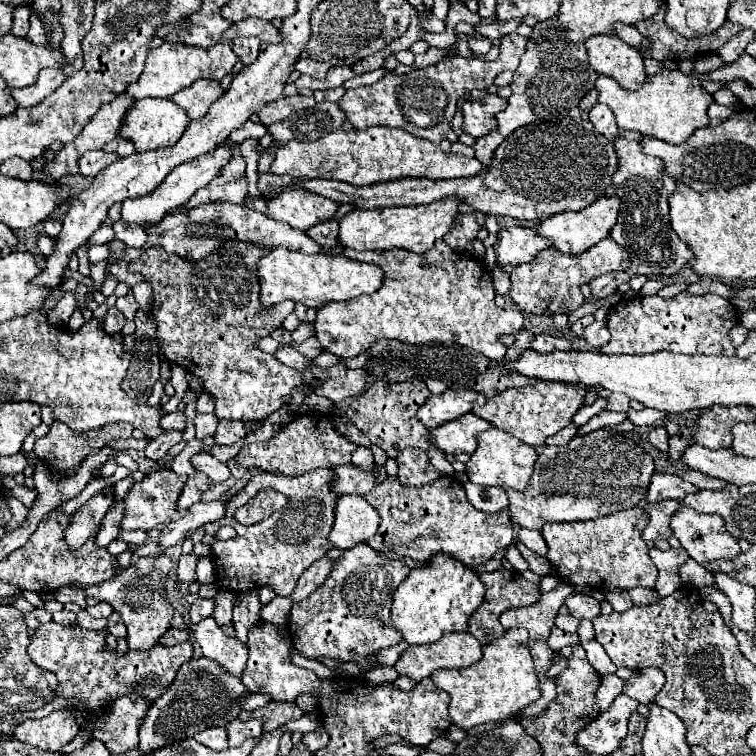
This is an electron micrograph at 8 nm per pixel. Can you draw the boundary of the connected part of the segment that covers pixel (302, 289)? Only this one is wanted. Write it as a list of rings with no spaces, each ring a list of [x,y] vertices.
[[[275,247],[265,257],[259,259],[257,277],[259,277],[259,287],[261,287],[259,289],[259,301],[265,307],[271,307],[271,305],[277,305],[281,301],[291,299],[295,303],[303,303],[305,307],[319,309],[321,305],[331,303],[331,301],[349,301],[349,299],[365,295],[365,293],[367,295],[375,293],[383,283],[383,271],[379,267],[375,267],[375,265],[367,265],[367,263],[361,263],[361,261],[351,261],[345,255],[339,255],[339,257],[305,255],[305,253],[299,253],[299,251],[289,251],[285,247]]]

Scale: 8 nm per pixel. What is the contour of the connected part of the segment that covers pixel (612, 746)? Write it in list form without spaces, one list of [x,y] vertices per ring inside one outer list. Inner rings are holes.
[[[617,695],[613,705],[601,713],[595,721],[591,721],[579,735],[577,735],[577,745],[585,747],[587,753],[613,753],[619,749],[619,741],[627,733],[627,721],[631,713],[637,709],[637,701],[633,701],[627,695]]]

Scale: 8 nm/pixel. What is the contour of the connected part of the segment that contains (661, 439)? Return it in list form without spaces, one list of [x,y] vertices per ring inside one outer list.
[[[661,425],[653,427],[653,431],[649,433],[649,441],[651,441],[651,445],[653,445],[655,449],[659,449],[659,451],[667,451],[667,449],[669,449],[669,445],[667,445],[669,435],[667,435],[665,427],[661,427]]]

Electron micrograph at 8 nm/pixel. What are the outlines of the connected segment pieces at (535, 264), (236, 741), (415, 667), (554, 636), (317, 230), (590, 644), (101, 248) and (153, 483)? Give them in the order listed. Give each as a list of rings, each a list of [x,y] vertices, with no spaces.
[[[611,237],[599,241],[597,245],[593,245],[589,251],[585,251],[583,255],[563,255],[557,249],[549,247],[545,251],[541,251],[533,261],[517,265],[511,271],[511,291],[509,297],[513,299],[513,303],[525,311],[525,313],[533,313],[533,315],[569,315],[573,311],[577,311],[583,305],[583,295],[581,295],[581,285],[593,281],[595,277],[603,275],[603,273],[611,273],[617,269],[627,269],[629,263],[629,255],[623,247],[619,247]]]
[[[231,721],[227,725],[227,737],[229,737],[229,745],[241,745],[245,739],[249,737],[257,737],[261,739],[263,731],[261,731],[261,723],[259,721]]]
[[[445,633],[441,641],[407,647],[395,663],[395,669],[399,675],[421,681],[437,669],[469,667],[479,661],[481,655],[481,643],[471,633]]]
[[[557,627],[551,629],[551,635],[549,635],[549,647],[557,653],[561,647],[565,645],[577,645],[579,643],[579,635],[577,633],[565,633]]]
[[[329,219],[329,221],[323,221],[323,223],[317,223],[313,229],[307,229],[305,233],[317,241],[319,245],[325,245],[325,247],[333,247],[337,245],[337,221],[335,219]]]
[[[593,639],[593,641],[585,641],[585,643],[581,643],[581,645],[583,645],[583,649],[587,651],[589,663],[593,665],[593,669],[595,669],[599,675],[609,675],[609,673],[615,673],[615,671],[617,671],[617,667],[611,663],[611,659],[607,657],[607,653],[605,653],[605,649],[603,649],[601,643],[597,643],[597,641]]]
[[[100,244],[90,247],[88,250],[90,264],[100,262],[109,257],[109,247],[106,244]]]
[[[159,469],[151,475],[145,475],[143,481],[135,482],[129,493],[123,497],[125,513],[121,519],[121,529],[125,531],[151,531],[161,523],[167,523],[177,511],[177,499],[183,491],[187,475],[177,475],[171,469]]]

